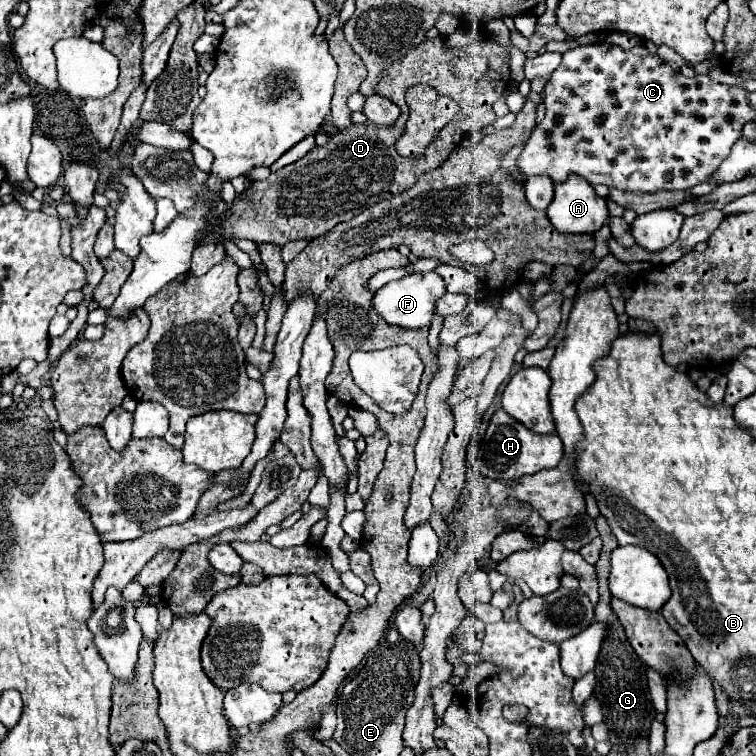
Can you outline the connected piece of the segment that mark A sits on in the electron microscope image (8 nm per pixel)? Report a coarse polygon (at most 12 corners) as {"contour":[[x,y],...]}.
{"contour":[[580,175],[554,185],[546,209],[562,233],[596,233],[606,199]]}

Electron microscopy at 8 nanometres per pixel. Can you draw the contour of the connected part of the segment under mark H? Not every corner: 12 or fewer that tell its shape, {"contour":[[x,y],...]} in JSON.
{"contour":[[504,409],[490,419],[474,465],[516,481],[556,467],[556,433],[536,435]]}

